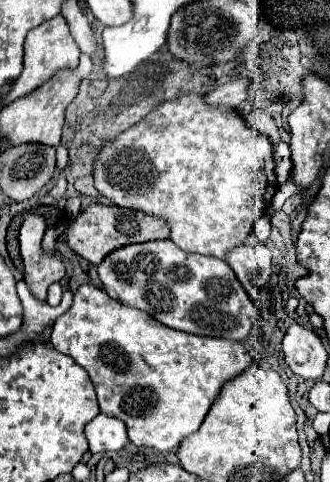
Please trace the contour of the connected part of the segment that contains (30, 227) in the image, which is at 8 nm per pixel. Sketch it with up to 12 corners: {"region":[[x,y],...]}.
{"region":[[23,212],[19,250],[25,282],[39,298],[67,276],[61,252],[41,246],[45,218]]}

